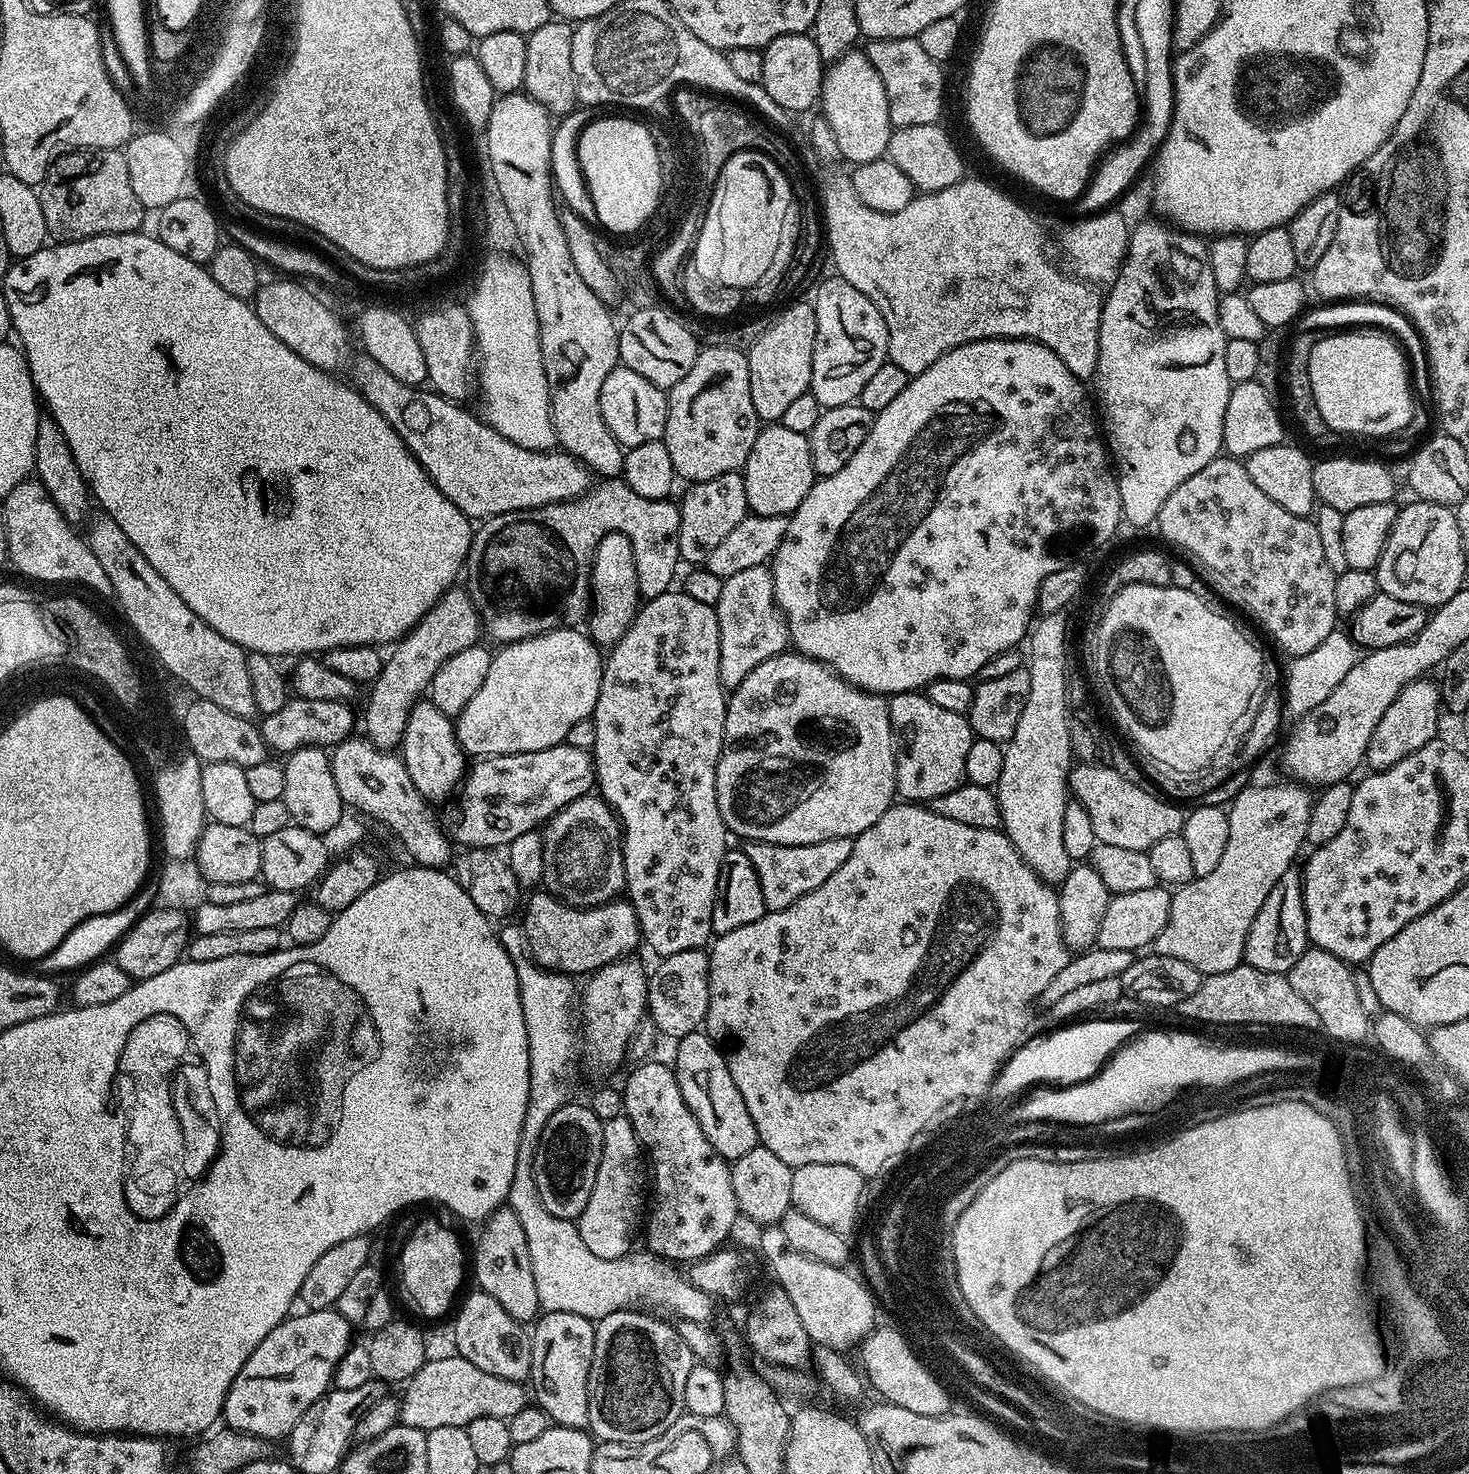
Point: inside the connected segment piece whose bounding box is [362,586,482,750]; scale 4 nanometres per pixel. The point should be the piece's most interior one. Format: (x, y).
(452, 625)

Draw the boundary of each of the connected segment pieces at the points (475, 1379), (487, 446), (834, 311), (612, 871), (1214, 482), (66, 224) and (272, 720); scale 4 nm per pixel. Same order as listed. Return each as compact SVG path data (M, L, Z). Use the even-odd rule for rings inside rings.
M459 1354L451 1355L425 1360L418 1374L408 1379L403 1389L404 1396L399 1397L399 1423L428 1433L430 1430L438 1430L438 1426L467 1428L470 1422L474 1422L474 1418L489 1416L507 1420L509 1416L518 1414L518 1410L529 1407L530 1396L521 1381L486 1374L486 1370L478 1370L474 1362L466 1362L466 1358Z
M360 354L356 361L353 359L351 383L364 399L370 402L394 426L398 438L412 451L414 458L426 470L426 474L462 510L469 518L487 518L517 512L523 508L541 508L547 504L557 504L563 500L572 500L582 496L593 487L594 476L587 465L576 460L569 452L553 450L550 452L535 452L526 450L510 438L502 438L498 430L494 430L475 411L467 412L464 406L448 400L435 390L427 390L415 384L398 382L394 374L390 374L383 366L378 366L374 358Z
M835 274L829 276L829 280L824 280L817 286L816 300L814 299L814 307L816 309L816 337L814 338L812 386L810 390L814 394L814 398L818 398L821 409L833 408L834 406L842 406L843 404L859 401L862 386L866 386L866 382L870 382L870 378L876 373L878 366L882 366L888 360L888 327L878 310L878 306L874 306L874 302L870 302L870 298L866 298L866 294L862 294L862 290L854 290L854 286L850 286L850 282L846 282Z
M589 794L555 812L543 825L543 891L575 908L593 908L615 900L625 891L624 850L620 822L599 795Z
M1221 455L1202 466L1198 474L1186 478L1186 482L1166 498L1158 517L1159 528L1174 547L1185 548L1193 561L1201 560L1224 583L1237 606L1245 608L1272 635L1273 642L1288 658L1310 654L1310 650L1326 642L1326 638L1337 631L1336 575L1330 570L1330 562L1326 562L1315 523L1307 516L1290 514L1290 510L1278 506L1278 502L1266 498L1266 494L1250 482L1250 474L1239 459Z
M119 148L68 150L57 155L52 165L48 167L48 175L44 177L44 183L38 193L49 237L60 242L135 232L141 227L140 223L146 216L146 209L142 206L142 202L138 202L138 197L130 187L130 170L126 170L126 158Z
M290 698L282 710L263 717L259 721L260 736L269 749L281 754L311 746L331 750L347 740L358 728L358 716L352 713L353 705L345 701L306 701Z

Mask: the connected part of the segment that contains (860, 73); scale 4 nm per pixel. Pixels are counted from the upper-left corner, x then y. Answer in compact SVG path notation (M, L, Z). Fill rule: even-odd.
M867 51L845 52L827 65L818 108L834 132L841 157L848 159L849 165L874 162L887 153L890 134L894 129L882 78L878 78L878 70L874 70Z

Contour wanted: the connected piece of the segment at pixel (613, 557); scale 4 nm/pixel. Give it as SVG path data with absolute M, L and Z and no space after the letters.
M621 532L606 534L596 547L596 556L592 560L590 611L586 617L587 635L600 646L616 644L624 631L632 625L632 619L636 617L641 603L638 570L630 542Z

